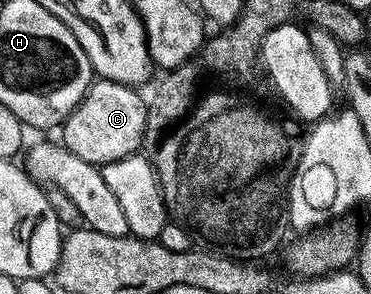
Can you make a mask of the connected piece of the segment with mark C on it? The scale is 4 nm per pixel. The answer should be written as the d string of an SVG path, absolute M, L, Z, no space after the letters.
M95 79L84 98L72 110L72 114L60 126L60 143L76 158L84 158L89 164L103 165L116 162L120 158L135 155L143 147L146 139L147 101L137 87Z

